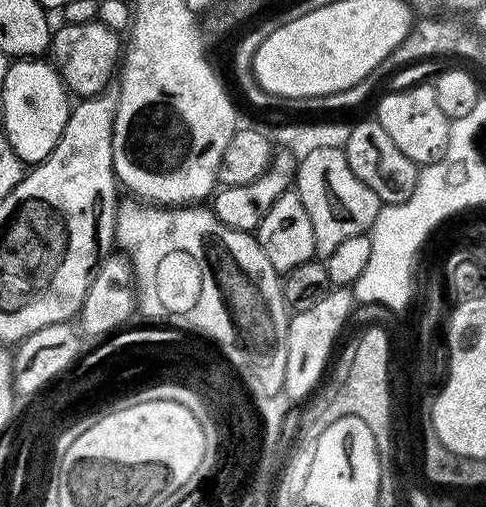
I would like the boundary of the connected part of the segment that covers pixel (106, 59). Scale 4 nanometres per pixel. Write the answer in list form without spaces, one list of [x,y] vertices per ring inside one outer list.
[[[101,20],[87,23],[63,23],[52,32],[50,52],[59,53],[57,68],[63,78],[63,84],[72,94],[80,93],[80,98],[97,97],[108,88],[107,85],[116,76],[121,63],[120,34],[111,30]]]

